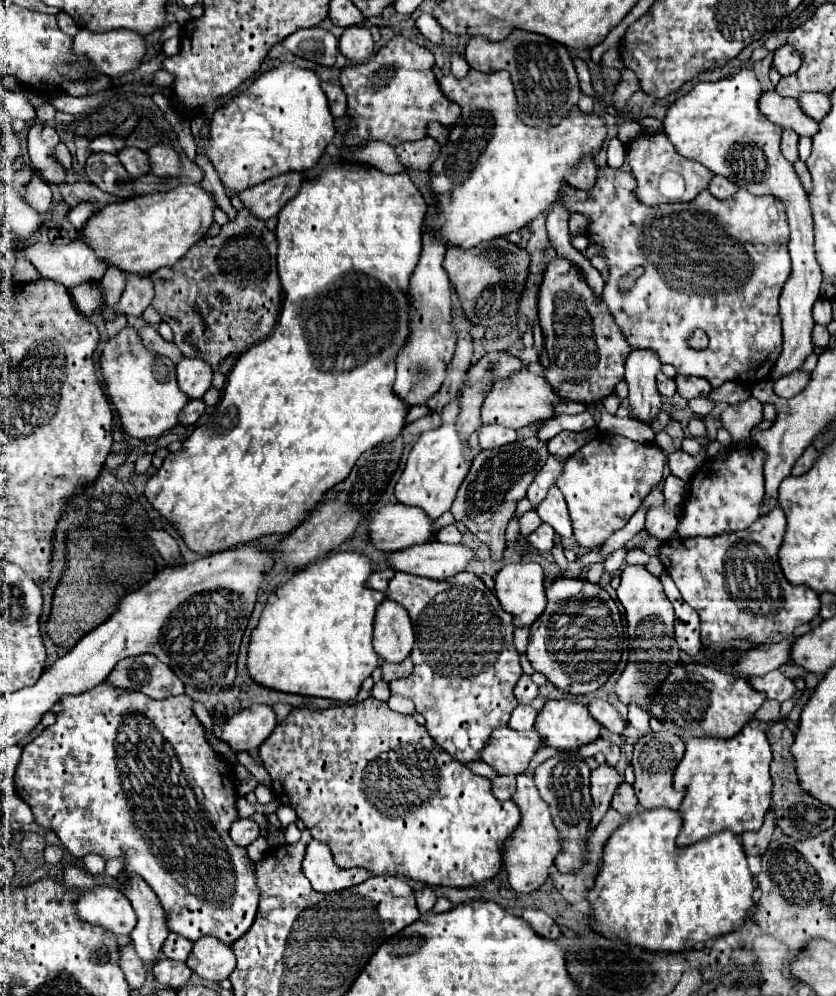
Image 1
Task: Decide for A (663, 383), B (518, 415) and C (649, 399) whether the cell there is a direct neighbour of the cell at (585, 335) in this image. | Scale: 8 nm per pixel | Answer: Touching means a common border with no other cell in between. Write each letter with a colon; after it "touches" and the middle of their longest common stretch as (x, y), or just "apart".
A: apart
B: touches (553, 388)
C: touches (624, 363)

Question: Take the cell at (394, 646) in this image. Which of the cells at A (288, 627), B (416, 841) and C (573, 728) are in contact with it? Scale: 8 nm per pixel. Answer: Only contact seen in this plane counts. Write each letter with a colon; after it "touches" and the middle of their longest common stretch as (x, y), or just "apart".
A: touches (373, 630)
B: apart
C: apart

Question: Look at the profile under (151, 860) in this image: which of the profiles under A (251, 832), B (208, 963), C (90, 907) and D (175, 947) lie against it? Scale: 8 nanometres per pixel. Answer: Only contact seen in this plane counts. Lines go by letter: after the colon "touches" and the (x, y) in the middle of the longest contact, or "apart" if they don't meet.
A: touches (232, 839)
B: touches (214, 938)
C: apart
D: touches (182, 935)

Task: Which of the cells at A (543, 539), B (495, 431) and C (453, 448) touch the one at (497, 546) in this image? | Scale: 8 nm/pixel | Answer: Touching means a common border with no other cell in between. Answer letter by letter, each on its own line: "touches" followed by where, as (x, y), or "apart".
A: apart
B: touches (500, 446)
C: touches (462, 481)

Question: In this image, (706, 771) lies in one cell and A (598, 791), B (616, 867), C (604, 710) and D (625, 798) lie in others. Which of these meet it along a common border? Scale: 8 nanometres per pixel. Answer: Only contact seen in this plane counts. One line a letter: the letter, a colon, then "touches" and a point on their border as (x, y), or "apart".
A: apart
B: touches (699, 840)
C: apart
D: apart

